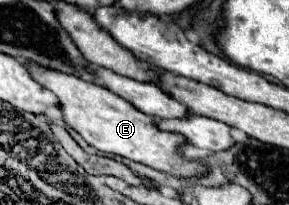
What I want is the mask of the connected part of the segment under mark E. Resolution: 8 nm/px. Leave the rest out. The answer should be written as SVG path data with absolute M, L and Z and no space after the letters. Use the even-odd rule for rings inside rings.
M27 64L27 70L39 84L49 88L59 98L59 108L63 122L77 130L87 144L93 148L125 156L135 162L143 162L155 170L179 176L179 178L193 178L205 172L205 168L197 162L181 160L177 156L177 148L185 144L185 138L181 134L163 132L155 126L155 120L143 112L139 112L135 106L131 106L127 100L119 98L117 94L93 84L79 80L77 76L67 76L65 72L51 72L51 68L39 68L37 64Z

